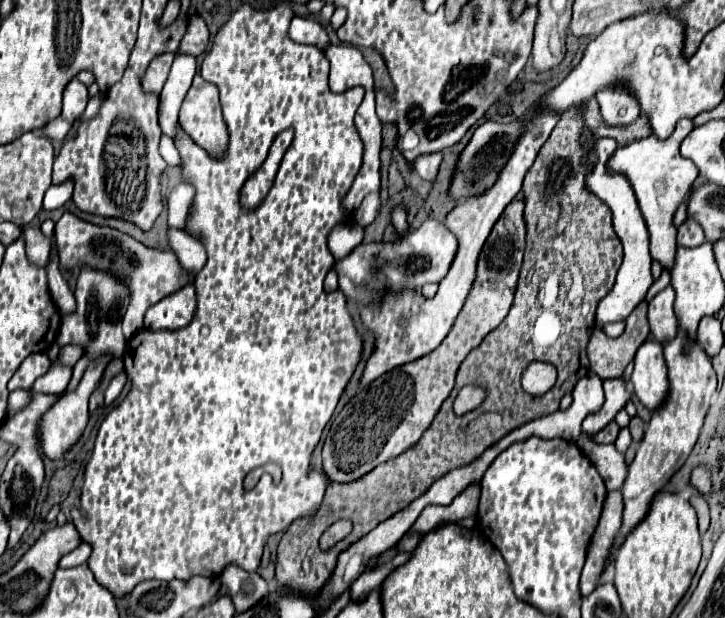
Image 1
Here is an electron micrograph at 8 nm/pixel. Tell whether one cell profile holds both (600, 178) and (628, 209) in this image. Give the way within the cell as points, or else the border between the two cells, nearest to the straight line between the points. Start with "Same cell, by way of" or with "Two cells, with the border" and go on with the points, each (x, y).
Same cell, by way of (617, 191)

